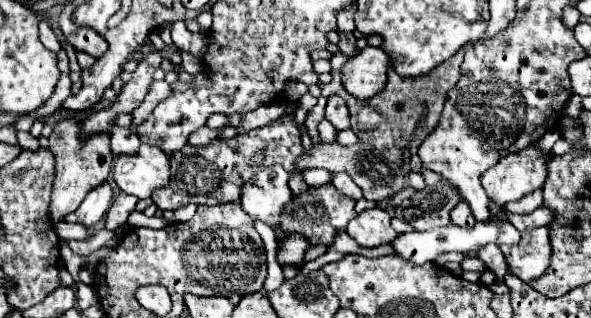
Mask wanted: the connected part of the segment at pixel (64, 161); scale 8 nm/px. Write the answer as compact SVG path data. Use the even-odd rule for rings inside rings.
M65 117L53 127L53 133L49 135L49 147L51 153L55 155L55 183L53 183L53 195L49 207L49 215L53 223L61 221L67 213L75 211L93 187L107 181L111 171L113 153L109 149L109 135L101 133L99 137L87 137L87 141L83 141L81 129L83 129L81 121Z

